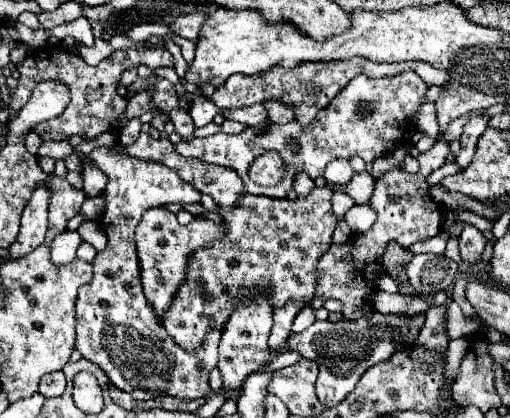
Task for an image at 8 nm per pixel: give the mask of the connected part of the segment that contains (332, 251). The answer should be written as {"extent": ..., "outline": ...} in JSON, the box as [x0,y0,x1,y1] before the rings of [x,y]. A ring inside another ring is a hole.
{"extent":[316,141,450,321],"outline":[[[436,141],[432,149],[426,153],[420,153],[418,163],[420,171],[410,175],[406,171],[388,171],[384,173],[374,187],[370,207],[376,211],[374,225],[358,235],[352,235],[346,243],[336,245],[332,243],[330,249],[318,259],[318,285],[316,295],[318,299],[338,299],[342,303],[342,317],[346,321],[356,321],[360,317],[370,317],[374,313],[374,295],[378,291],[378,277],[384,275],[382,267],[382,255],[386,251],[386,245],[396,241],[404,249],[408,249],[416,241],[426,241],[440,233],[442,227],[442,213],[438,205],[434,205],[434,199],[430,197],[430,185],[426,183],[426,177],[440,169],[450,155],[450,145],[446,141]]]}

